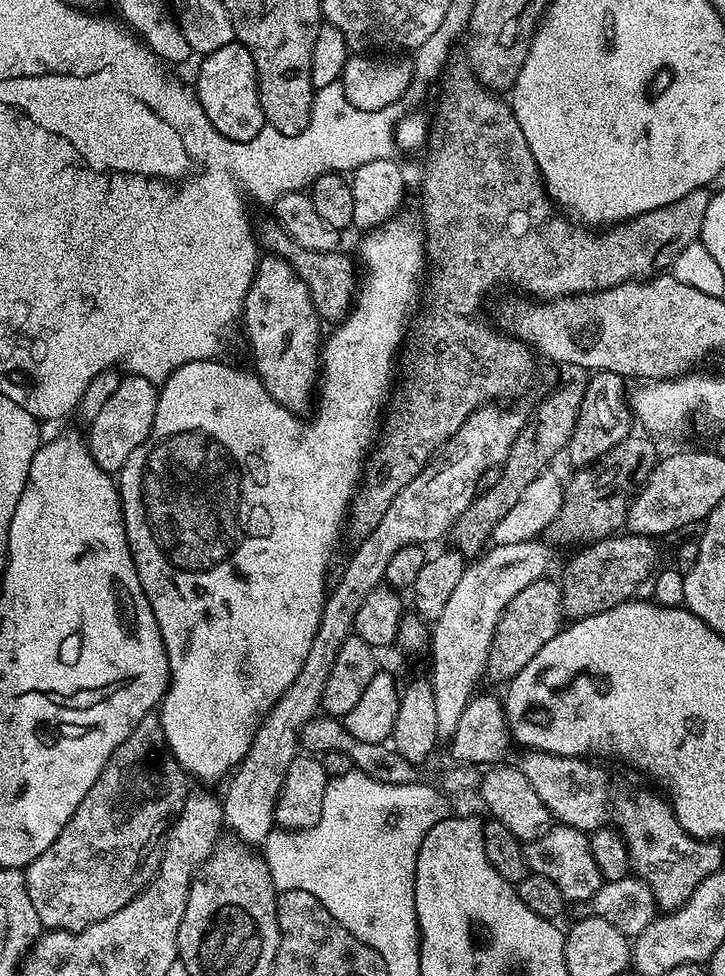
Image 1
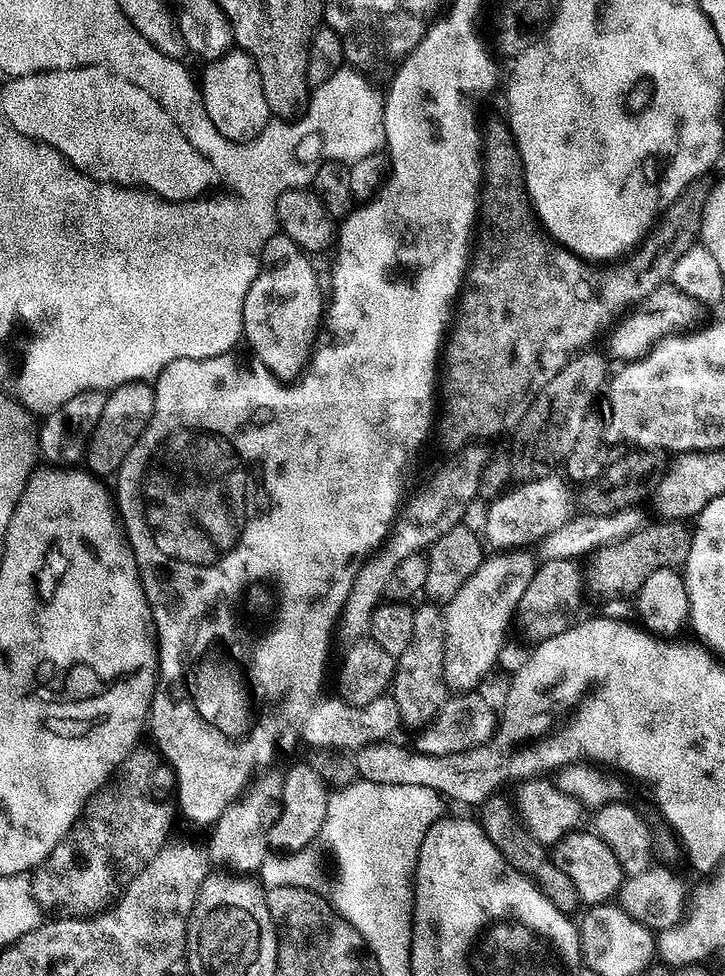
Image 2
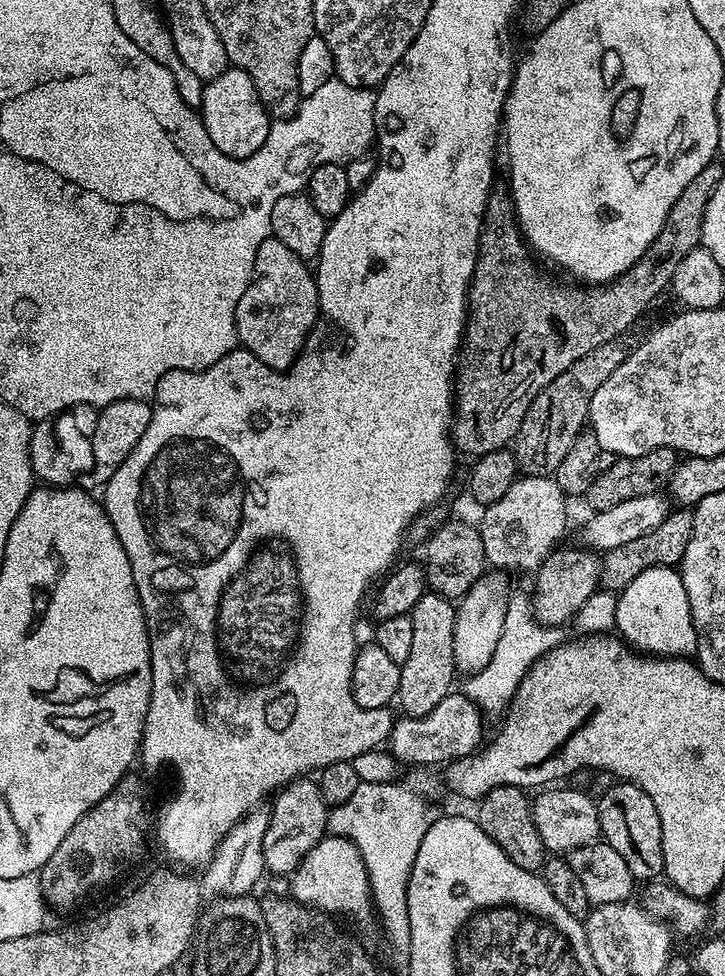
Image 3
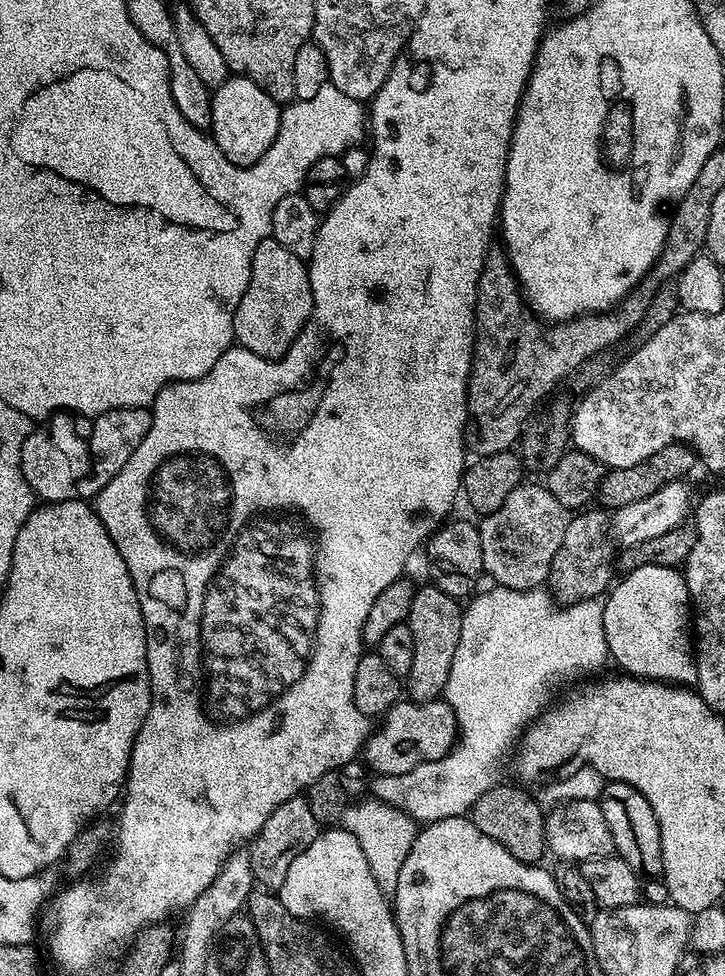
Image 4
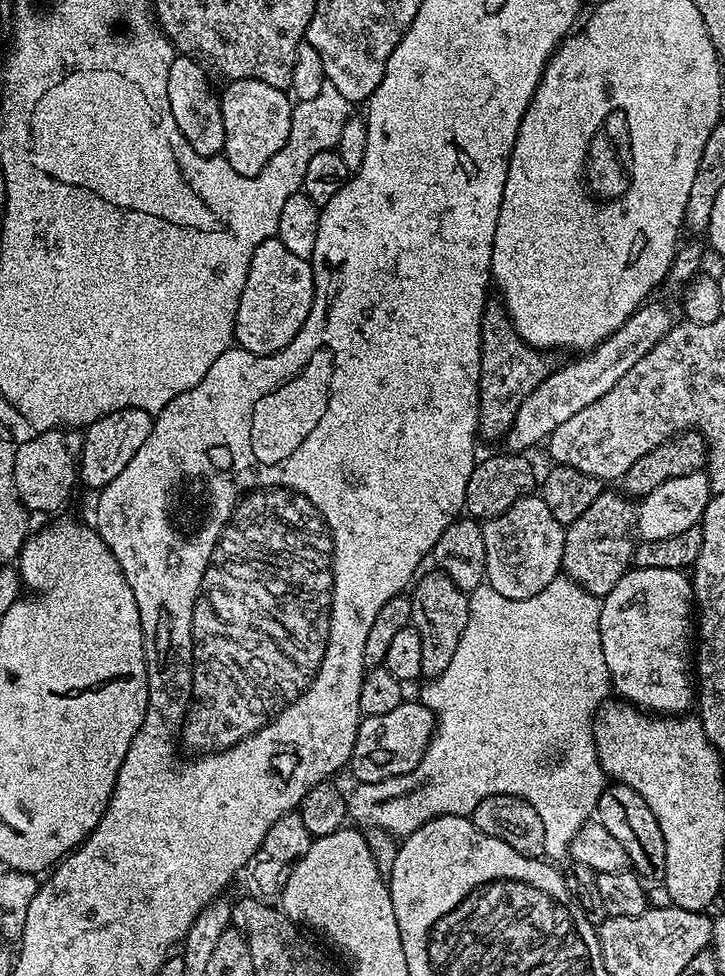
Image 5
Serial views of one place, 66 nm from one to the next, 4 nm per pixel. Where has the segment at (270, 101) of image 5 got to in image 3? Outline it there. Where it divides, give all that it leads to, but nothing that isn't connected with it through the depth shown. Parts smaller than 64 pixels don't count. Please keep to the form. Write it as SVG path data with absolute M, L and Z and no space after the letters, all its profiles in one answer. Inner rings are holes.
M229 66L226 71L216 76L215 79L207 81L204 84L204 96L200 100L198 111L212 141L216 143L223 153L231 155L236 159L252 156L253 153L260 149L262 142L266 142L266 134L268 133L270 123L268 110L264 107L264 103L260 101L260 95L254 86L250 74L242 68Z

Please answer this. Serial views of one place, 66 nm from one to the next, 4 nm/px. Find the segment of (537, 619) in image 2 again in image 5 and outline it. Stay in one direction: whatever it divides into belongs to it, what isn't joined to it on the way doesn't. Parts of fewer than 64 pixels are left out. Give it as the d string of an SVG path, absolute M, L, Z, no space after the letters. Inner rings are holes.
M601 491L600 496L590 502L590 507L564 530L563 575L601 598L614 590L632 564L633 528L637 523L638 512L627 495L617 492Z

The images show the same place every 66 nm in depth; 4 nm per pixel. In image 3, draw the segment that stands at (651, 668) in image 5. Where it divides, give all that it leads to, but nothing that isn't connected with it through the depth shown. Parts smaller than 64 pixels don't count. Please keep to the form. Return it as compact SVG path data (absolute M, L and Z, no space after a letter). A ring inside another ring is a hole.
M675 567L644 570L616 596L614 628L633 649L644 654L656 658L684 658L692 654L688 652L695 650L698 633L679 571Z

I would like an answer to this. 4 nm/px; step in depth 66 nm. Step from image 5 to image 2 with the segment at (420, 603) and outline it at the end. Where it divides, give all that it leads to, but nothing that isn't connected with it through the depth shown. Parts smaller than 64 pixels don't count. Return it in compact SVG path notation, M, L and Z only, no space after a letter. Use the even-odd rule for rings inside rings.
M424 602L414 611L414 634L410 646L396 657L396 669L392 675L390 695L398 706L401 725L406 729L423 730L435 720L450 691L443 678L444 614L437 605Z

